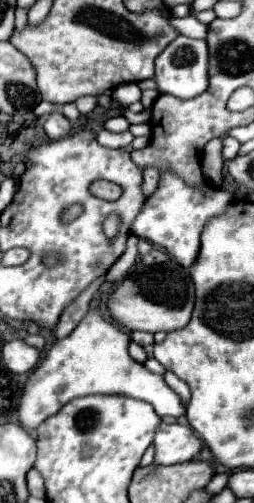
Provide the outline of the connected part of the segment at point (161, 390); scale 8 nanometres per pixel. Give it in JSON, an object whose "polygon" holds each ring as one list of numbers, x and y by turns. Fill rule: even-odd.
{"polygon":[[137,236,129,238,127,250,125,254,117,260,117,264,107,272,105,282,101,284,99,292,93,296,91,306,87,316,79,322,79,326,63,340,57,340,53,344,53,348,47,352,47,356,39,362,39,366,31,372,25,388,23,388,23,396,21,396,21,404,17,408,19,412,19,424,23,428,27,428,29,432,33,432,43,420,47,420,49,416,57,414,69,400,79,398,79,396,89,396,89,394,117,394,117,396,129,396,141,402,149,402,155,412,159,416,185,416,187,408,181,402,181,398,165,384,163,376,149,372,143,364,135,362,129,352,129,334,123,332,113,318,107,316,107,312,103,312,101,308,101,298,103,294,107,294,119,280,123,280,131,266,137,260]]}

